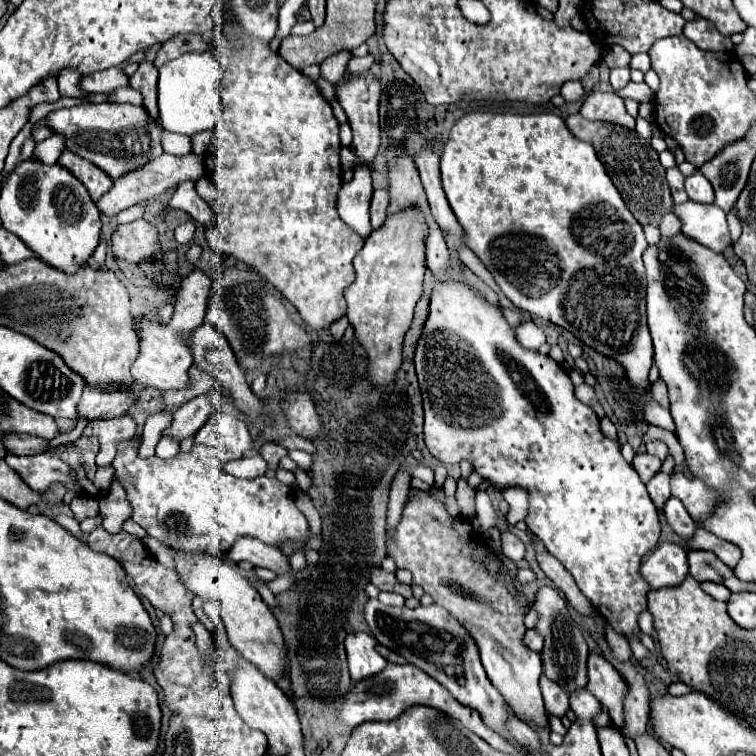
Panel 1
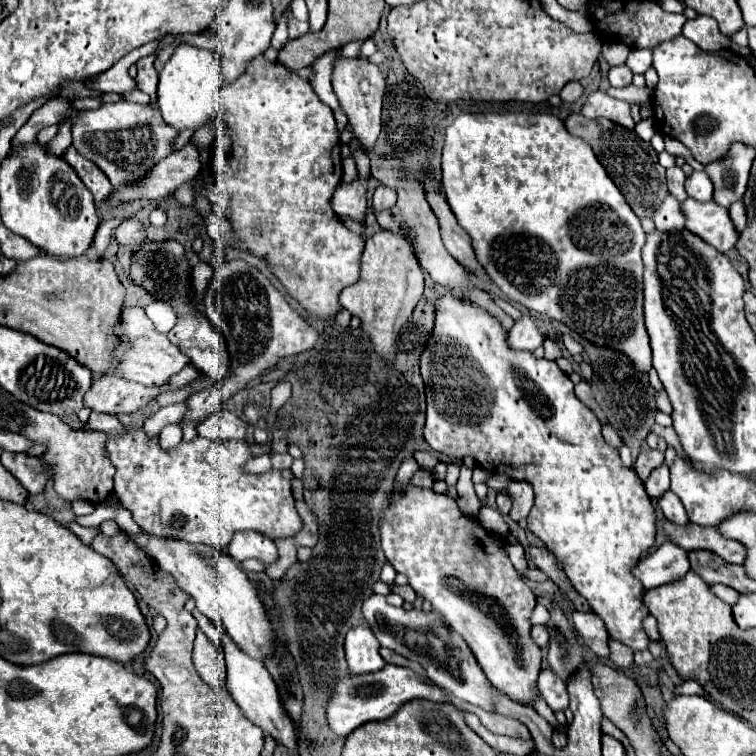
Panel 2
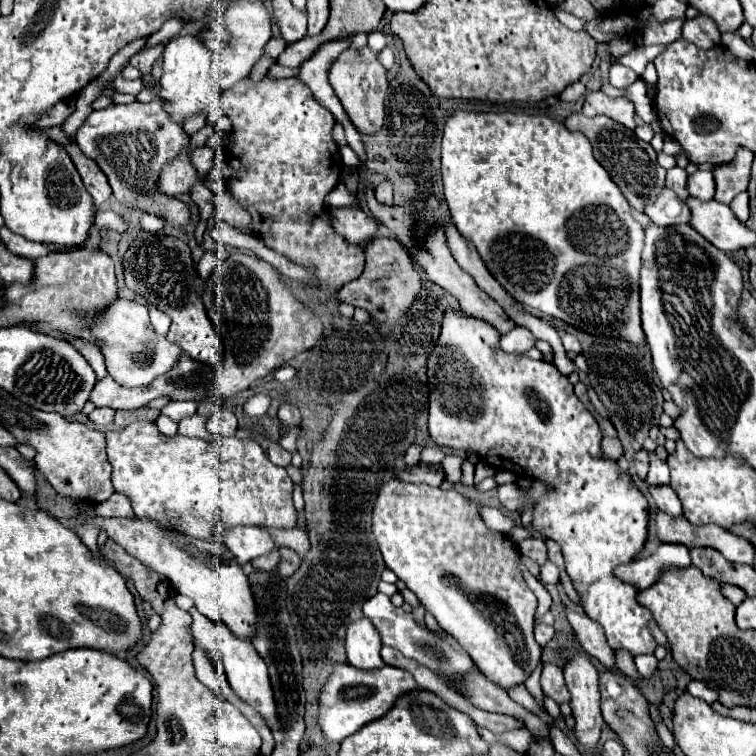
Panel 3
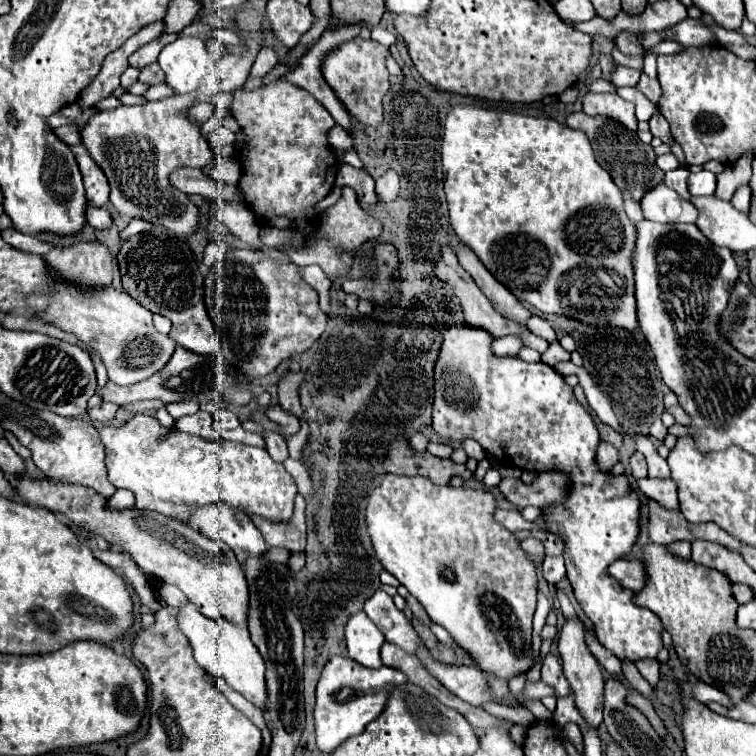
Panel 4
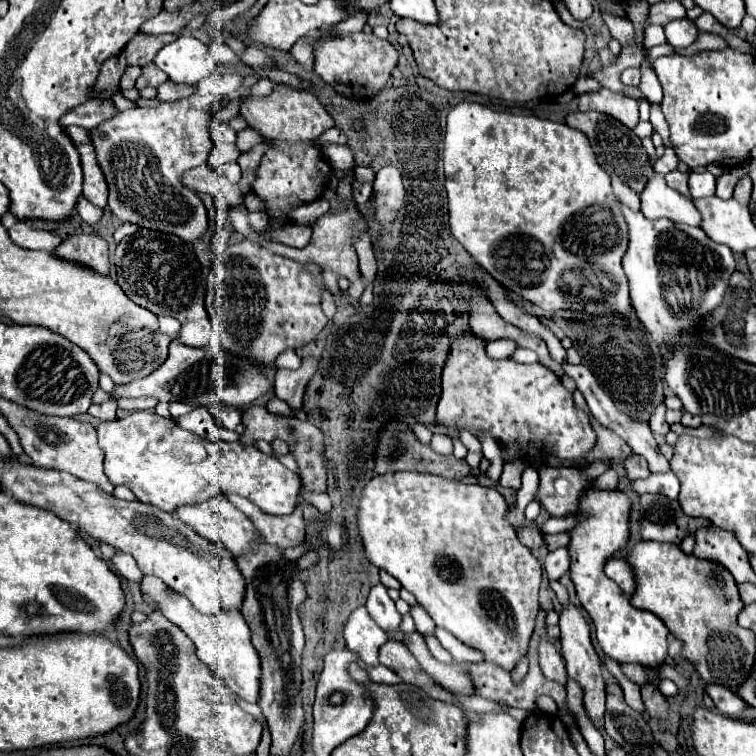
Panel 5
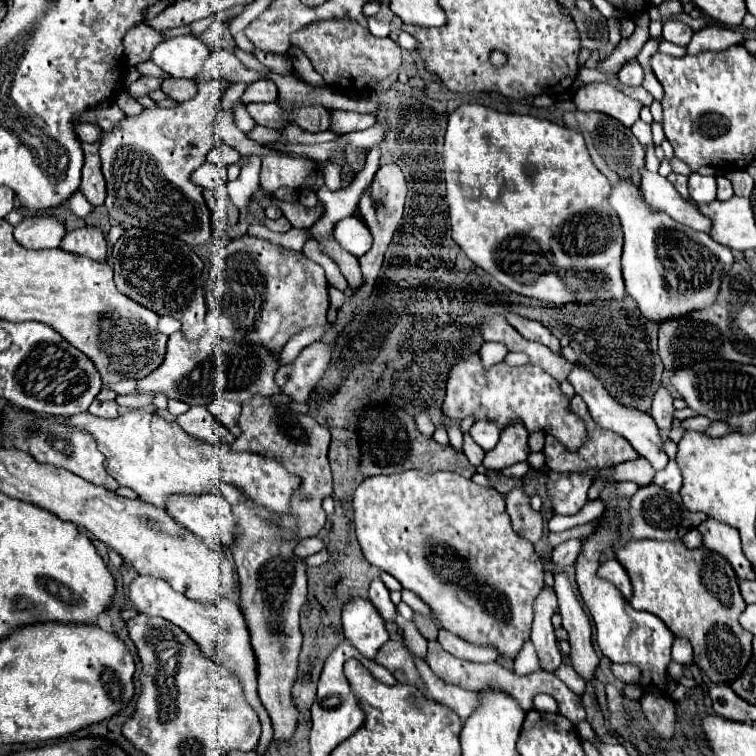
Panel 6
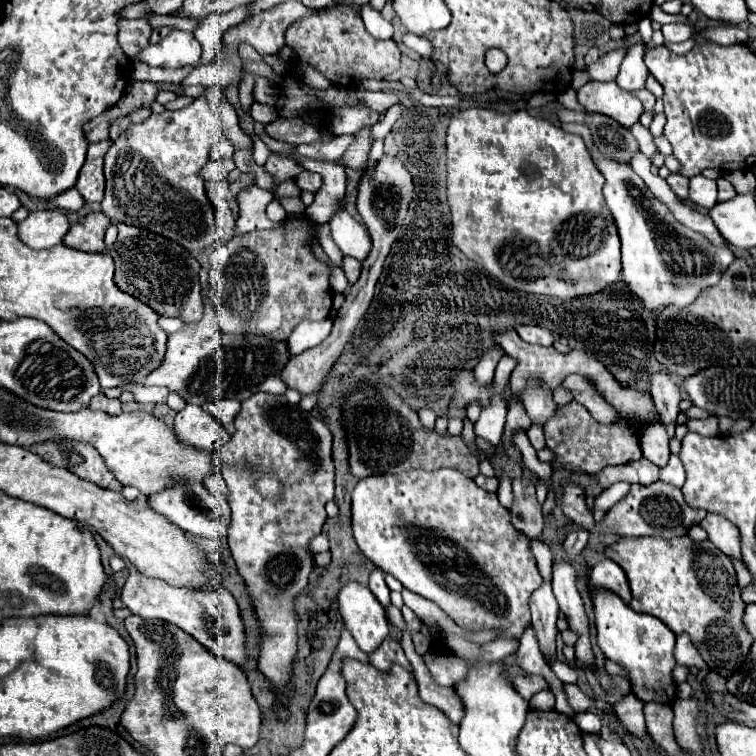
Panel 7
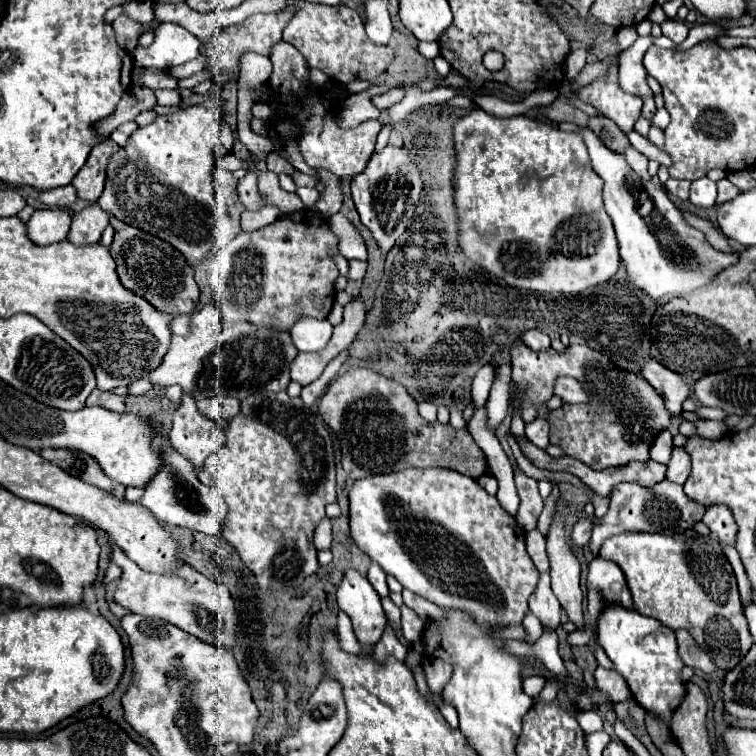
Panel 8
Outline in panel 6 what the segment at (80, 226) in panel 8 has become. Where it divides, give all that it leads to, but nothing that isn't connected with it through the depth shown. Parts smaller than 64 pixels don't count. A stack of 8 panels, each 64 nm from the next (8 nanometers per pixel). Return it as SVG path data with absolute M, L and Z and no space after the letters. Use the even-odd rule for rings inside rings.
M92 226L68 232L64 236L64 240L60 242L60 248L64 248L64 252L86 256L86 258L92 258L96 262L106 262L104 234Z

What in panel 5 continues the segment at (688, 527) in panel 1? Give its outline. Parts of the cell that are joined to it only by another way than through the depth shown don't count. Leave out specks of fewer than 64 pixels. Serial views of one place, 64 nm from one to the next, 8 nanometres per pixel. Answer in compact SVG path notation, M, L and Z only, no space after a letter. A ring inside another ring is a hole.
M666 472L666 474L650 474L644 480L636 480L634 482L634 490L638 494L662 494L670 500L678 498L678 490L680 490L680 482L676 480L674 472Z

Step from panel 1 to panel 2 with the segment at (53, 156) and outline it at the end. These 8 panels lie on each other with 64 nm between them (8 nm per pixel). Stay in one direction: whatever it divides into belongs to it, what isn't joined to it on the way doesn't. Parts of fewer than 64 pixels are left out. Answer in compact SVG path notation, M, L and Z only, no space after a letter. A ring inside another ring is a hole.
M62 122L58 134L56 134L44 148L46 148L48 154L52 154L52 156L62 156L62 152L70 146L70 142L72 142L72 134L70 134L70 128L68 128L68 122Z

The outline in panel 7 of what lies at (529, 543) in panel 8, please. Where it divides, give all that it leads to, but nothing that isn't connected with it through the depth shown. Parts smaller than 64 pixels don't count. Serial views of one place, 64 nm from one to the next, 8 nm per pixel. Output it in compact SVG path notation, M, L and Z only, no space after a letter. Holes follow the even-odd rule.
M538 539L531 540L530 549L536 558L539 572L544 581L551 582L553 557L550 548Z

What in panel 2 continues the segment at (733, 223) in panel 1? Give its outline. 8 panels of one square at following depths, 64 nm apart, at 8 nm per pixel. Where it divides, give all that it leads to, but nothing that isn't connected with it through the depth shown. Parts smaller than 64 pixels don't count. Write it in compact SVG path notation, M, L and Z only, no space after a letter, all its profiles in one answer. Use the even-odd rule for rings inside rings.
M742 200L734 202L728 212L730 212L730 218L732 218L734 224L736 224L736 230L742 232L742 230L744 230L744 224L746 224L746 218L744 218L744 202L742 202Z

